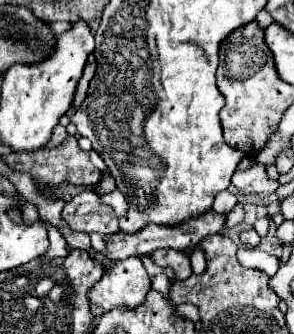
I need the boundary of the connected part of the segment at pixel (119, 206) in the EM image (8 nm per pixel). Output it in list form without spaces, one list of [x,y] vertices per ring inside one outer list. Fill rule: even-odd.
[[[114,190],[114,192],[110,192],[110,194],[102,194],[100,198],[102,198],[106,204],[110,204],[110,206],[116,210],[118,216],[124,216],[124,214],[126,214],[128,200],[126,200],[126,196],[124,196],[120,190]]]

